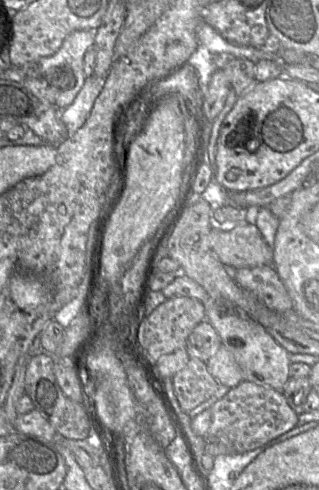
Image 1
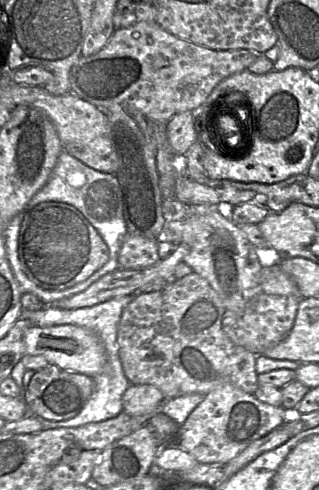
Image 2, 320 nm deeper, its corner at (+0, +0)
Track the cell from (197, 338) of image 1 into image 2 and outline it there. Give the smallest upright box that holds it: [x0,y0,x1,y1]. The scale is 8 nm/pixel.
[177,385,289,465]

